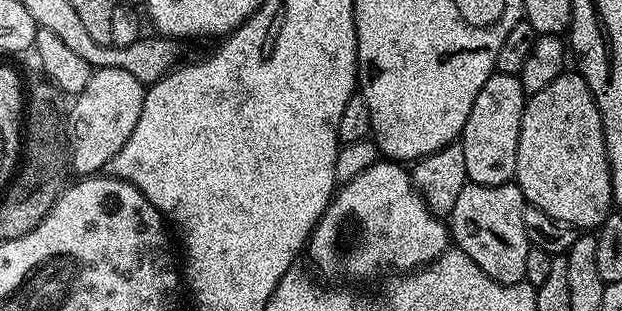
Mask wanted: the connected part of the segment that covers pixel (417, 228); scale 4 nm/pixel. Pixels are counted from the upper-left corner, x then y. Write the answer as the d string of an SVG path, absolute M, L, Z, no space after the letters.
M376 160L357 176L342 183L335 191L335 197L319 217L310 238L307 239L305 254L311 257L315 270L331 284L355 284L367 282L386 270L410 272L427 266L437 260L449 248L449 226L440 215L425 204L423 197L415 191L406 165L390 160Z

